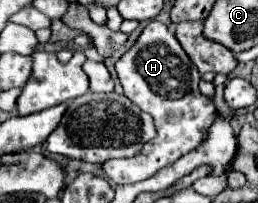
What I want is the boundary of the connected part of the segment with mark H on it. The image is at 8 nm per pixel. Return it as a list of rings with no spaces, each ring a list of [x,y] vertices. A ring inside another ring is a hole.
[[[151,20],[143,28],[133,48],[117,60],[115,70],[123,86],[123,94],[141,110],[149,112],[157,126],[157,136],[143,144],[143,148],[133,158],[119,158],[103,164],[103,172],[109,180],[115,184],[131,184],[155,176],[163,166],[173,164],[179,156],[197,148],[205,140],[207,128],[217,116],[217,110],[215,104],[199,92],[197,68],[177,42],[175,32],[163,22]]]

